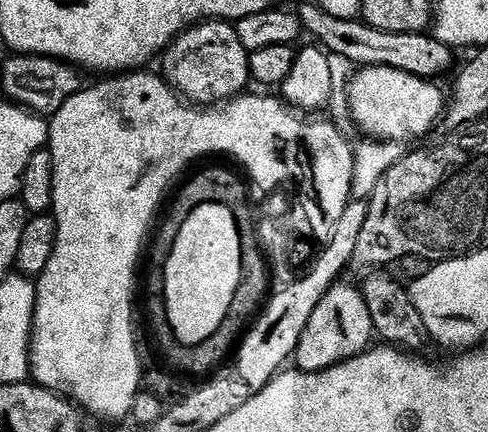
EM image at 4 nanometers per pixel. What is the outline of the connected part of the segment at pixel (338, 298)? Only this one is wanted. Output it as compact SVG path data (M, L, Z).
M337 280L325 292L322 300L318 300L318 308L310 312L310 320L306 320L306 328L302 328L302 340L298 340L294 355L295 369L317 374L358 357L373 345L374 331L364 291L359 285L351 286L344 281Z

